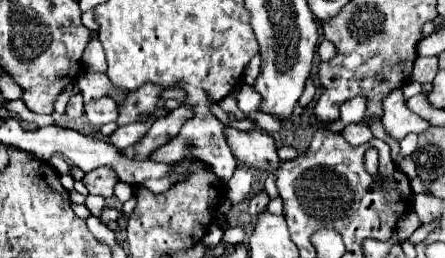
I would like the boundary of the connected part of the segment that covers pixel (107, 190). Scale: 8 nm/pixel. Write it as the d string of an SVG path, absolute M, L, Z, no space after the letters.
M98 167L96 171L86 173L84 179L82 179L86 189L92 195L100 195L100 197L112 197L114 195L114 185L118 181L120 179L118 179L116 171L112 171L112 167Z

